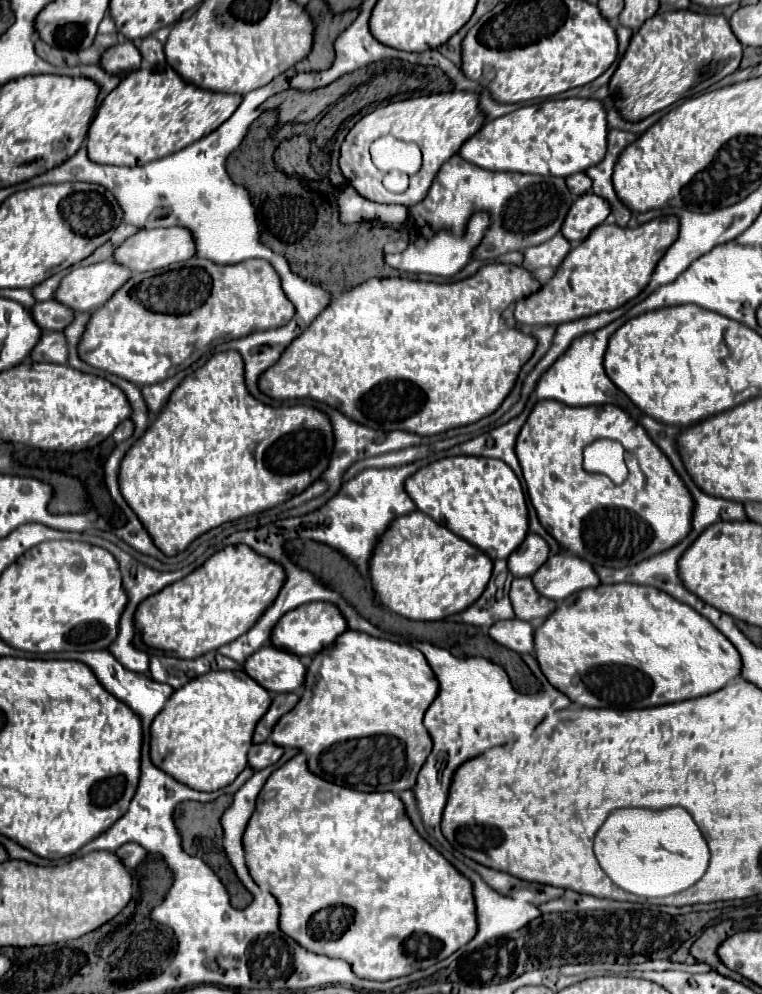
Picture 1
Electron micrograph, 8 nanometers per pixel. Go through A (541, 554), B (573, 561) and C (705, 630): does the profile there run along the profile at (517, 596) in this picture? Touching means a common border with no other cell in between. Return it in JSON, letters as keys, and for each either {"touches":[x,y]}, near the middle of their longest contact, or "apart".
{"A":{"touches":[522,576]},"B":{"touches":[540,593]},"C":{"touches":[548,615]}}

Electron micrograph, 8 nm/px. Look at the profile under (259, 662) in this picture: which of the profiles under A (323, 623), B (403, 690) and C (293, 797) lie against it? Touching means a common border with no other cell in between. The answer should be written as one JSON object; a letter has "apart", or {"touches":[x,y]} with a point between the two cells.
{"A":{"touches":[285,651]},"B":{"touches":[304,677]},"C":"apart"}

